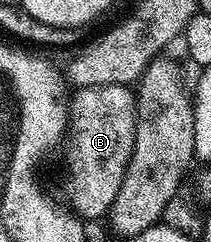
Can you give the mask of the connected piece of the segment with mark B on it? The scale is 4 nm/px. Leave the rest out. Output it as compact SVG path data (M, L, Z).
M127 85L80 87L73 93L75 95L68 99L64 130L66 164L62 167L62 191L75 216L98 221L101 215L102 218L109 216L132 157L136 95Z

